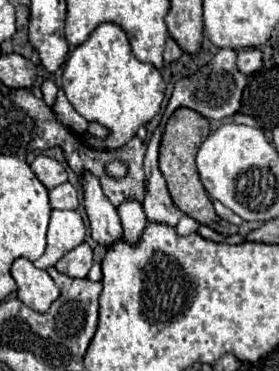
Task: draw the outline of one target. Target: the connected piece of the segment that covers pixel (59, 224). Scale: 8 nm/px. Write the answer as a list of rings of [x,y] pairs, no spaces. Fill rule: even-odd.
[[[53,211],[47,231],[47,249],[35,261],[35,267],[53,267],[69,249],[75,249],[85,241],[85,225],[77,211]]]

